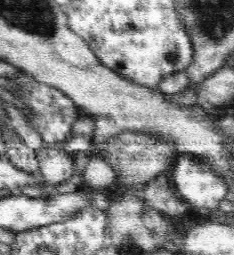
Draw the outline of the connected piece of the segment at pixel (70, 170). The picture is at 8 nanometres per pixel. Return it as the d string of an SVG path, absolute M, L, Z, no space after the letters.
M40 148L36 150L39 161L38 175L47 184L61 184L75 174L72 153L63 149Z

